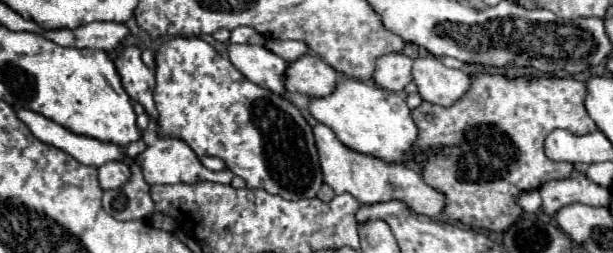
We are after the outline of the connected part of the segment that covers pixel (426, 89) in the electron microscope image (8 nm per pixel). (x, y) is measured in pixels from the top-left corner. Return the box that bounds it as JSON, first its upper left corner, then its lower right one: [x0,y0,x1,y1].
[412,57,472,107]

